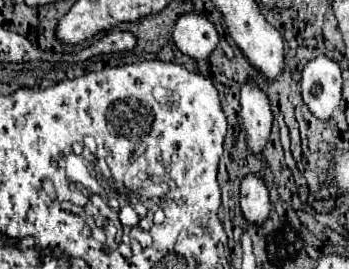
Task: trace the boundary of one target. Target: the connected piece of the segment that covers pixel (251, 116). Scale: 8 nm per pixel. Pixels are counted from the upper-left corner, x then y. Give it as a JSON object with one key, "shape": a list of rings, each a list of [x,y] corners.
{"shape":[[[245,84],[241,88],[241,118],[247,134],[247,148],[259,156],[265,150],[271,132],[271,106],[259,86]]]}

